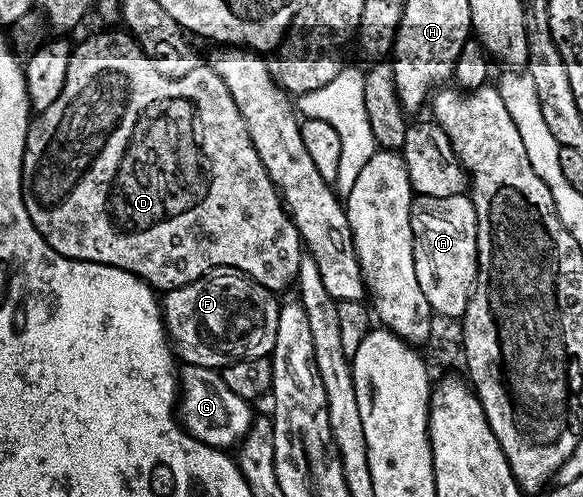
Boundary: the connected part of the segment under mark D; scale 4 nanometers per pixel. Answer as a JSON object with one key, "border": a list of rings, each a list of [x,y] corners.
{"border":[[[105,31],[109,32],[89,36],[81,45],[73,48],[67,62],[67,78],[63,82],[63,90],[59,90],[59,98],[55,98],[47,110],[36,113],[29,121],[21,189],[27,214],[35,230],[39,230],[39,234],[43,234],[45,241],[59,254],[72,260],[90,260],[96,264],[127,270],[154,290],[168,290],[190,284],[205,276],[212,268],[239,270],[275,294],[288,284],[290,287],[299,274],[299,262],[303,255],[301,235],[297,233],[297,227],[281,203],[281,196],[251,142],[247,122],[243,122],[243,114],[239,114],[239,106],[235,106],[235,98],[231,98],[223,78],[219,78],[217,71],[205,62],[198,63],[197,68],[191,70],[191,74],[183,74],[183,78],[167,78],[155,70],[151,58],[147,58],[147,54],[128,31]]]}

